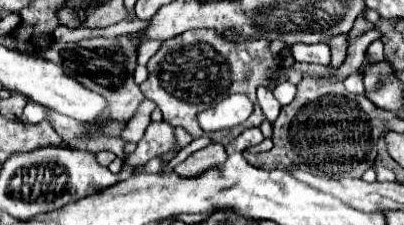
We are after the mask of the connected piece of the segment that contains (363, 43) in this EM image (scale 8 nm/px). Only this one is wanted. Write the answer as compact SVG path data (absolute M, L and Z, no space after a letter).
M373 28L373 30L369 30L369 32L363 32L361 36L353 38L351 44L349 44L349 50L347 50L347 60L345 60L345 64L341 64L341 68L337 70L337 78L335 78L335 80L345 80L347 74L357 72L357 68L361 66L361 62L363 62L363 58L365 58L365 52L367 52L369 44L375 42L375 40L379 40L379 38L381 38L381 32L379 32L377 28Z

